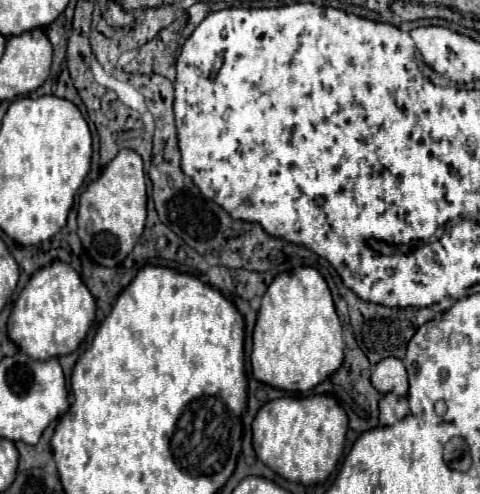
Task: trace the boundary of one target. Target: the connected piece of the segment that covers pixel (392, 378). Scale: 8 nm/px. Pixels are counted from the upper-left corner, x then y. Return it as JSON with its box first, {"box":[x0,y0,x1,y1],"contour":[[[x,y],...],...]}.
{"box":[371,357,407,395],"contour":[[[387,357],[385,361],[379,361],[373,369],[371,383],[381,393],[397,393],[407,395],[407,371],[401,359]]]}

